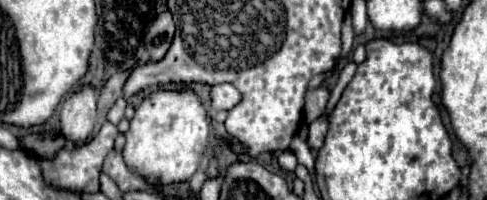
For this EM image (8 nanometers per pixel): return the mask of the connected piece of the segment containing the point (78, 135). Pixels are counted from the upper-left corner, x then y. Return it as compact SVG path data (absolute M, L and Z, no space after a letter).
M83 87L81 91L69 95L61 107L61 135L73 143L85 143L95 125L95 105L97 93L93 87Z

